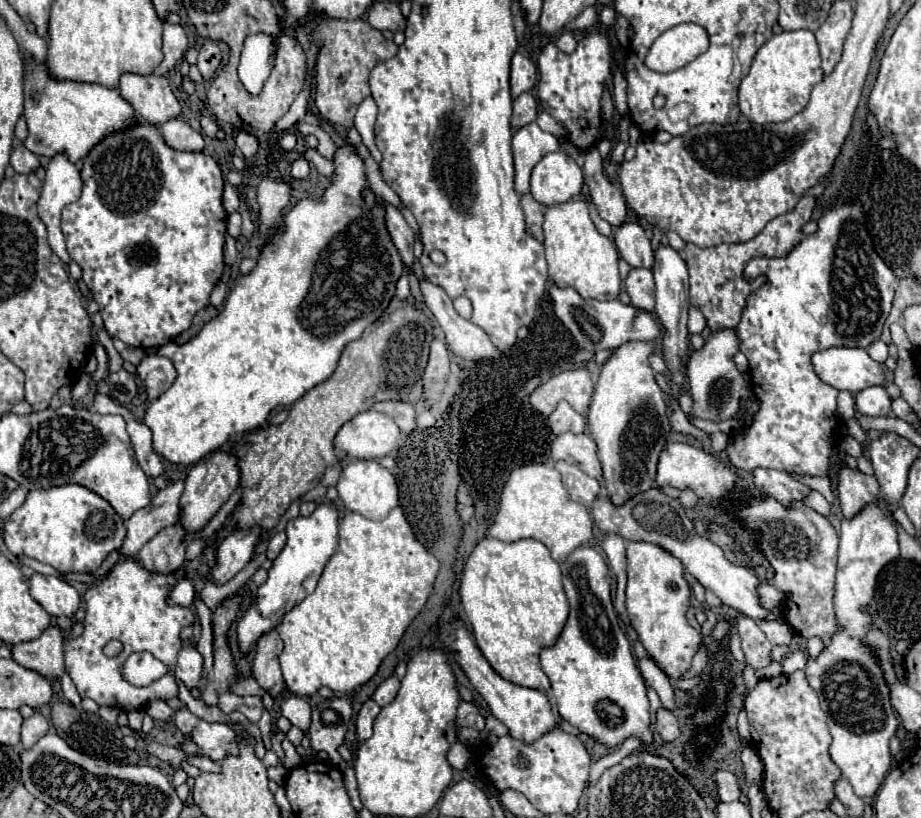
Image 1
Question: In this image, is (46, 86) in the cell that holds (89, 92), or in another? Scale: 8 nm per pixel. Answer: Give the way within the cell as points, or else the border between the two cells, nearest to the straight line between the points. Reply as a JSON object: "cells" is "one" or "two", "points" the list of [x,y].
{"cells":"one","points":[[67,87]]}

